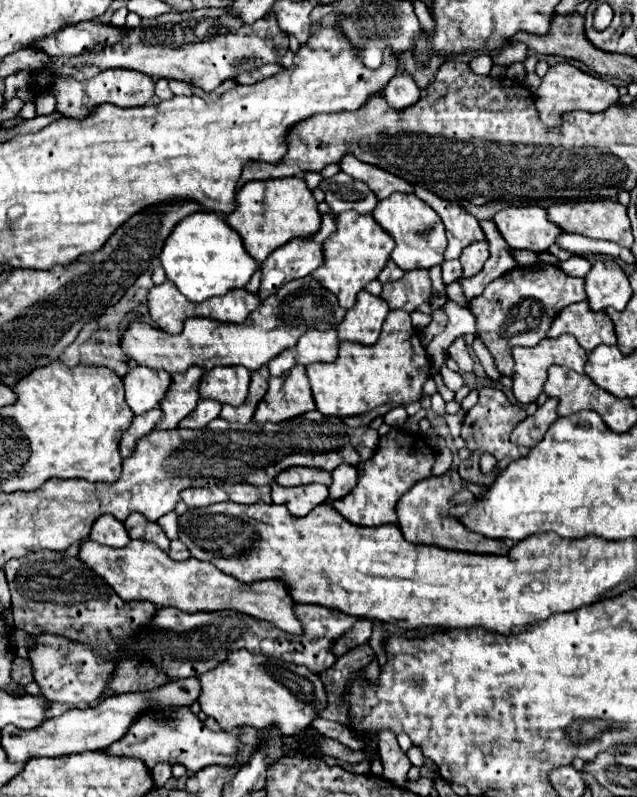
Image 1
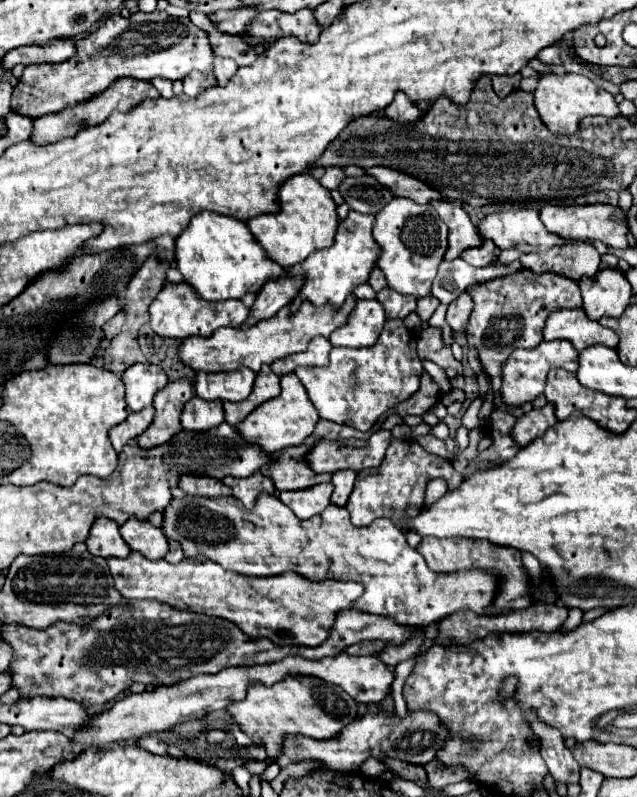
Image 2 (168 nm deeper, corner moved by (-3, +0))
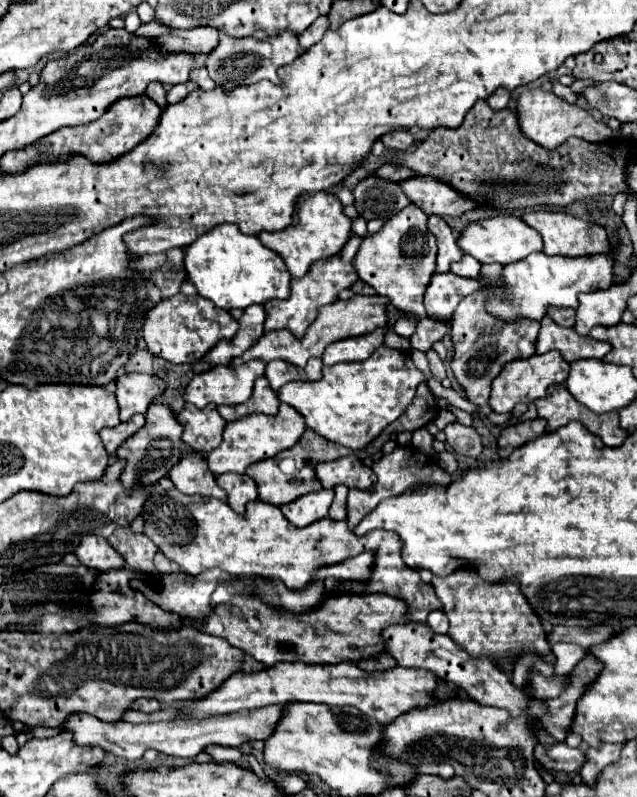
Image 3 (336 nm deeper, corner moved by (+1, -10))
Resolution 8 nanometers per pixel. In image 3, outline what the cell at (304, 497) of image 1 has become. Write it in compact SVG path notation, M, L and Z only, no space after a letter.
M320 490L320 492L304 494L304 498L296 498L296 502L290 502L288 506L280 506L280 510L294 526L308 526L328 516L332 498L334 498L332 490Z

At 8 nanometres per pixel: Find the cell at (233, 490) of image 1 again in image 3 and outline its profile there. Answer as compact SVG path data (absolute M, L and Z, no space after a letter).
M222 474L216 478L218 486L228 492L228 504L238 512L246 512L246 504L258 500L258 486L246 474Z

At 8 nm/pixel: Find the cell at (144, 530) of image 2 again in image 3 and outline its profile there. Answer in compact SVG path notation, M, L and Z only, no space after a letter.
M120 528L114 530L108 542L112 548L116 548L116 552L126 560L130 568L146 574L156 572L152 558L158 552L158 548L146 534L134 534L130 528Z

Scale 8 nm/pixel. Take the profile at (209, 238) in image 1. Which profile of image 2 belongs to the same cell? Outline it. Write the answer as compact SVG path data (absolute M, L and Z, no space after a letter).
M200 212L200 216L192 218L192 224L176 238L176 266L184 274L186 282L206 300L218 302L228 298L242 298L244 294L260 292L262 284L268 280L276 280L282 276L284 268L278 262L272 262L272 258L266 254L266 250L260 246L260 242L252 236L250 228L246 228L246 222L232 220L232 216L216 216L216 212Z

